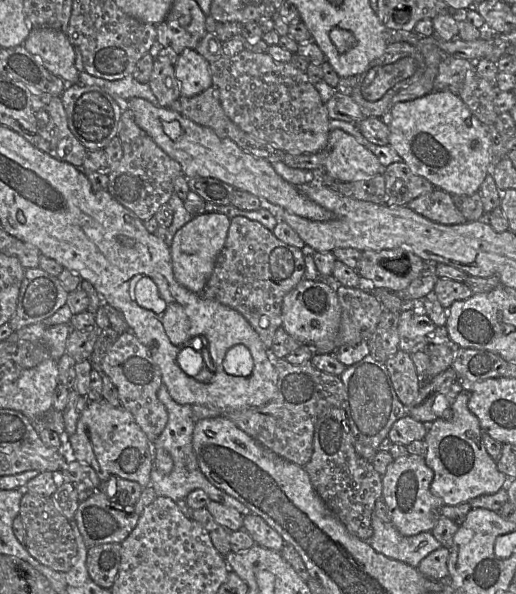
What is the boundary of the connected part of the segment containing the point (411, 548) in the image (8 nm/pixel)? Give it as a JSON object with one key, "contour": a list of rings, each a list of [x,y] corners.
{"contour":[[[374,512],[371,523],[373,535],[366,542],[376,552],[412,567],[417,568],[423,558],[442,547],[431,532],[402,535],[392,522],[383,522]]]}

